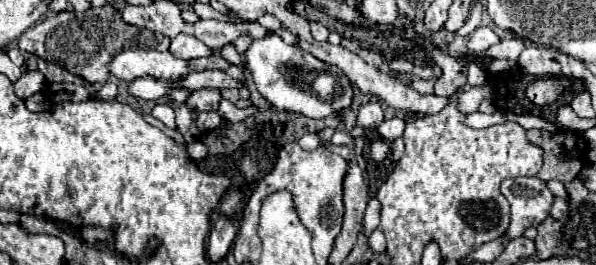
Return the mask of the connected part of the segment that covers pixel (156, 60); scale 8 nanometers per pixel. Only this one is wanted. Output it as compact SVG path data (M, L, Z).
M122 49L118 51L112 61L110 61L110 73L120 79L120 81L132 81L138 77L156 77L156 79L182 79L186 73L190 71L204 71L204 69L228 69L230 63L218 55L210 55L210 57L200 57L200 59L192 59L192 61L184 61L184 59L176 59L170 51L156 51L156 49Z

